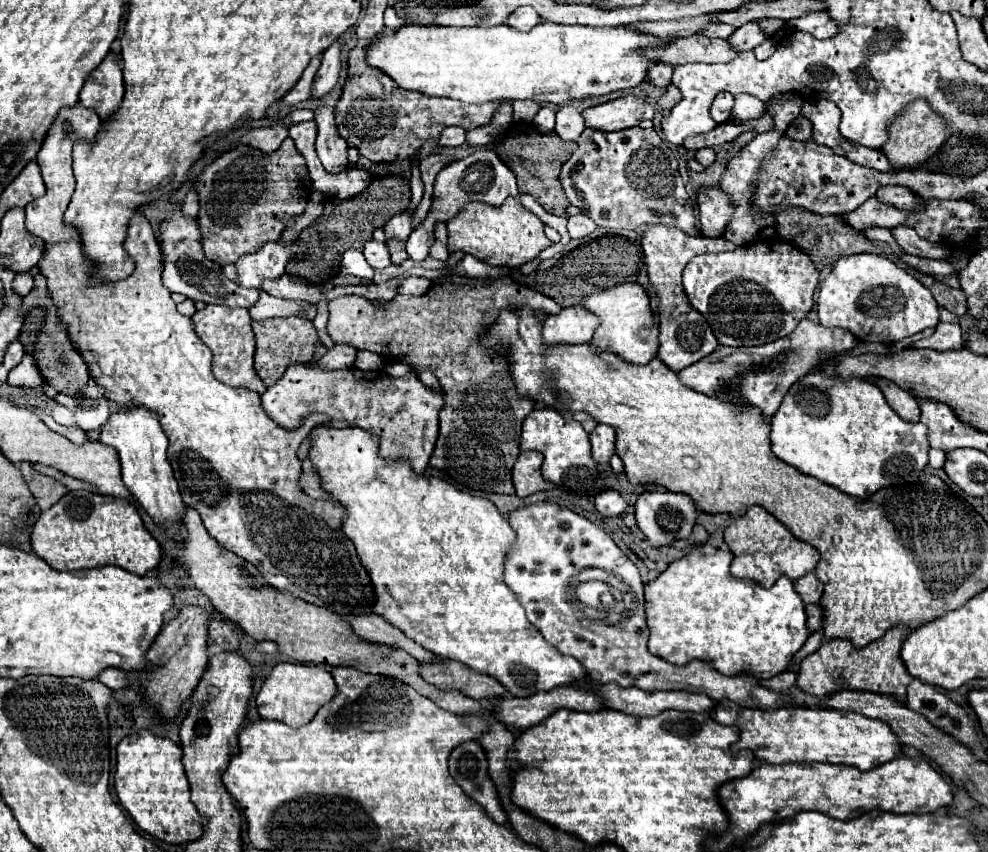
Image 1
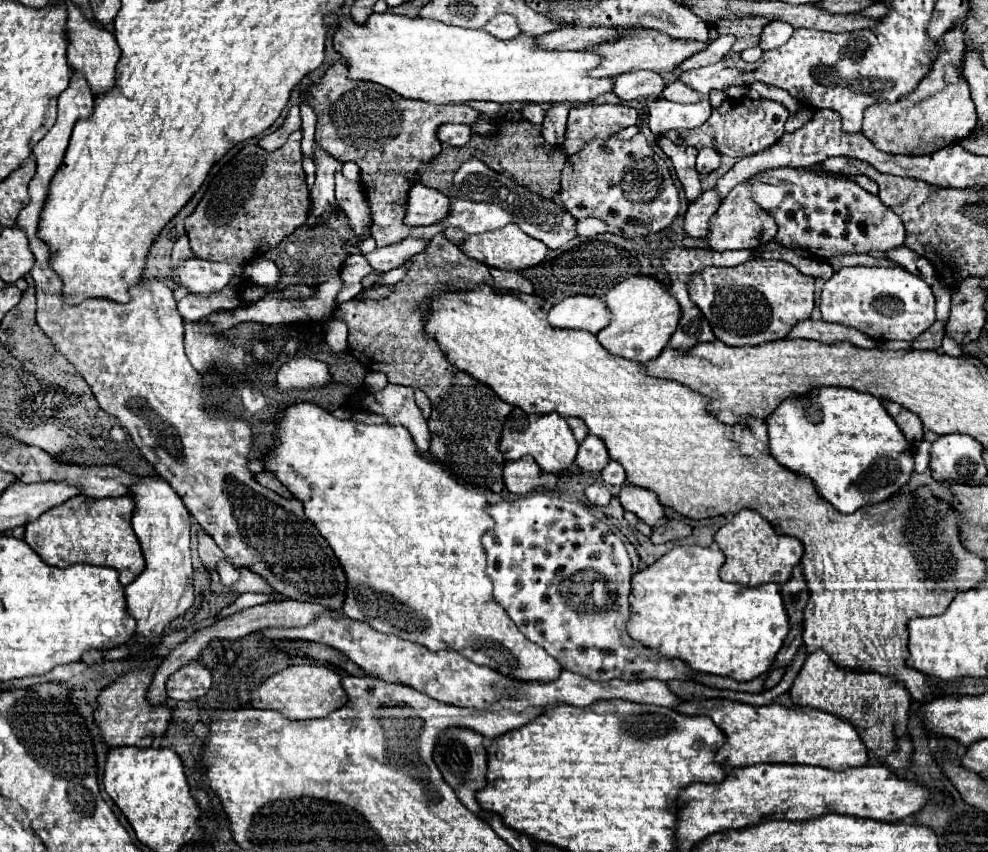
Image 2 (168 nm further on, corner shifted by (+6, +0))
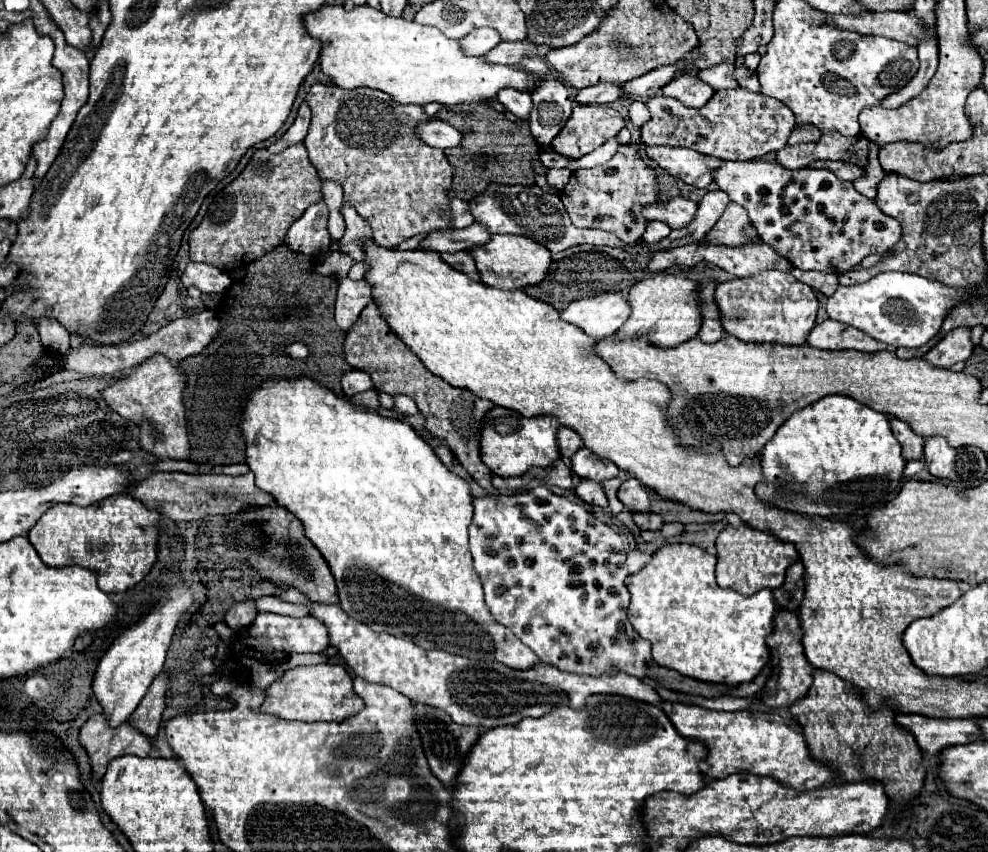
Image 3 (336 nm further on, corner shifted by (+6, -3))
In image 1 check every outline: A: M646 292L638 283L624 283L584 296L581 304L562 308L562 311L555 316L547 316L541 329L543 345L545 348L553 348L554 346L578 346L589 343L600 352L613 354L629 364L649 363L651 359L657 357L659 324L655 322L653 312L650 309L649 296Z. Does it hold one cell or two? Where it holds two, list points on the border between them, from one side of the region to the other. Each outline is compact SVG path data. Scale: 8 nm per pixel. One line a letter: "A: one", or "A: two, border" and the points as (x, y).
A: two, border (580, 306), (583, 306), (598, 321), (589, 342)

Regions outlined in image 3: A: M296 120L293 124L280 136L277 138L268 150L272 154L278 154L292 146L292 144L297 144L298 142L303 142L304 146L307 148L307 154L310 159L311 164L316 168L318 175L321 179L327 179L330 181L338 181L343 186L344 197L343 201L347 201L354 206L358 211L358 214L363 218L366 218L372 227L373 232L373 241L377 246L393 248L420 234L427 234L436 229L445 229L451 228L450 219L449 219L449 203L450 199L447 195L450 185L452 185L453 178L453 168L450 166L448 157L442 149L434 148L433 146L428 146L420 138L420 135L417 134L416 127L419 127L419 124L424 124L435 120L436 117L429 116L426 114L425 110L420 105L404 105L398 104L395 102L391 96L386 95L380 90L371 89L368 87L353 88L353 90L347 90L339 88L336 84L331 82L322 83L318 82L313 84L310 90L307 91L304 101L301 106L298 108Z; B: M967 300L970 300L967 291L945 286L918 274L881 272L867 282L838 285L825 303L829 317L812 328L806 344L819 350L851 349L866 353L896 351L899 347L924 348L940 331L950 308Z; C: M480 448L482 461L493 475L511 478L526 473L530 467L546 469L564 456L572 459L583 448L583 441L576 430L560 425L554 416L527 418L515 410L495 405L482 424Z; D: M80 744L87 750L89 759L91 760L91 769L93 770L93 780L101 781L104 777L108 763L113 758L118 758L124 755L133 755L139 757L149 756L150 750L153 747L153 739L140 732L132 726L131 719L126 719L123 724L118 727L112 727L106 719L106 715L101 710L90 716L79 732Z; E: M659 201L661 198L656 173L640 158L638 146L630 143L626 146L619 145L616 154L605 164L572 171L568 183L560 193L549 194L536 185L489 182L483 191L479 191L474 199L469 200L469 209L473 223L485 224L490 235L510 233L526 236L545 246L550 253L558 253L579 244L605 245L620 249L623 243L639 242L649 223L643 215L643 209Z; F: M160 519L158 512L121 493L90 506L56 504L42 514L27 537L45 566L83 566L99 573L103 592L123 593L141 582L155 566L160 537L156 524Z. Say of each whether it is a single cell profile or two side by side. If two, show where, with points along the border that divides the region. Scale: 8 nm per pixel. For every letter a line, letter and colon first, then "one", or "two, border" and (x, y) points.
A: two, border (303, 103), (309, 107), (310, 111), (310, 122), (303, 141)
B: two, border (829, 317), (864, 331), (875, 339), (891, 344), (896, 348)
C: two, border (560, 425), (557, 429), (557, 446), (563, 456)
D: one
E: two, border (559, 193), (559, 199), (565, 212), (575, 226), (601, 228), (613, 233), (623, 242)
F: one

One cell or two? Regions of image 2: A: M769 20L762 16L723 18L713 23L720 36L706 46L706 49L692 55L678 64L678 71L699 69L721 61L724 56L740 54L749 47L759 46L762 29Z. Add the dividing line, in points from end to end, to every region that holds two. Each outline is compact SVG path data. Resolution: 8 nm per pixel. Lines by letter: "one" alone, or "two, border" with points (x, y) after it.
A: two, border (720, 35), (730, 34), (734, 39), (733, 44), (726, 53), (727, 55)

